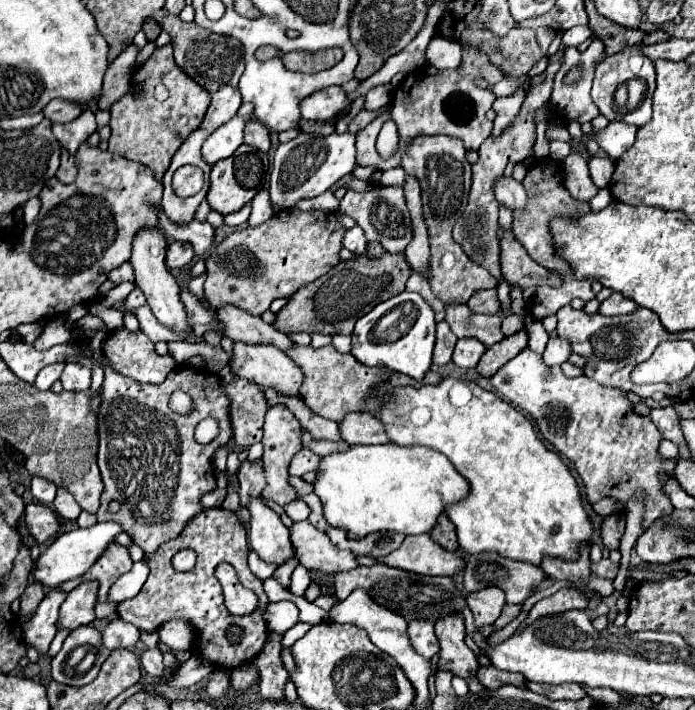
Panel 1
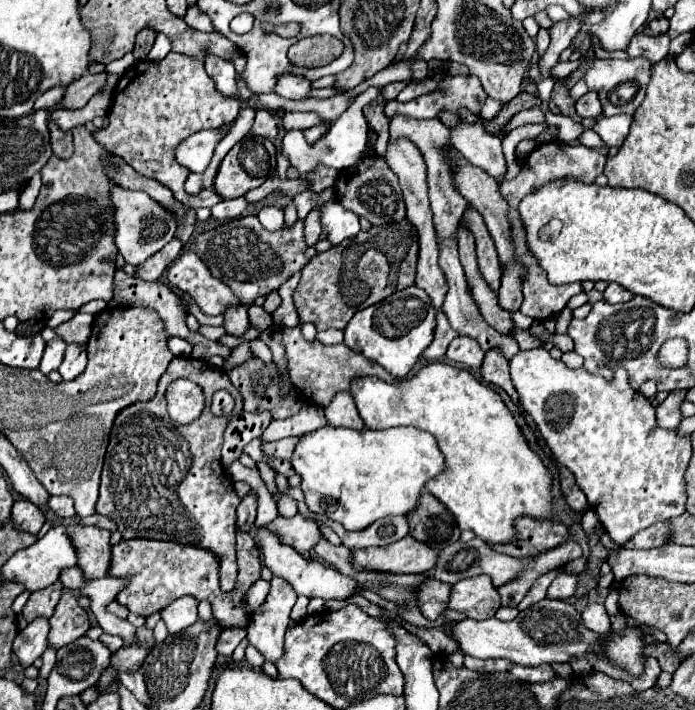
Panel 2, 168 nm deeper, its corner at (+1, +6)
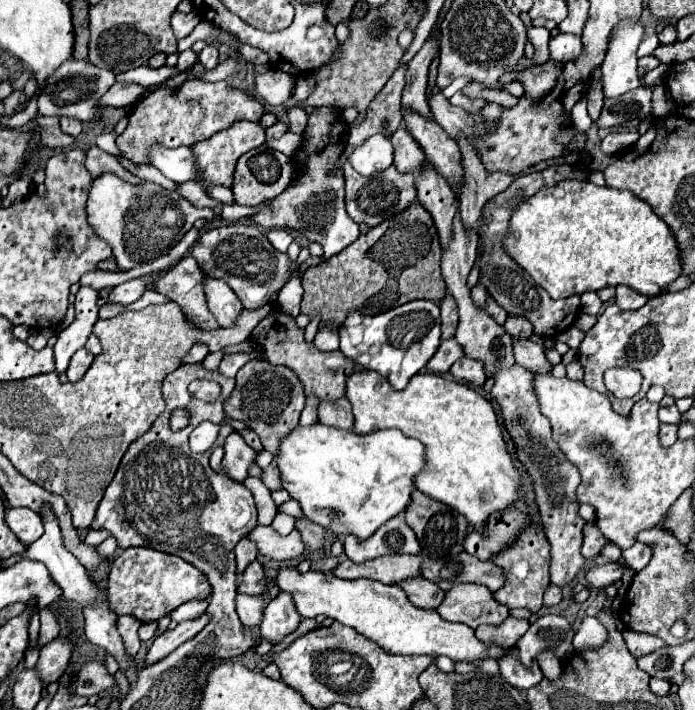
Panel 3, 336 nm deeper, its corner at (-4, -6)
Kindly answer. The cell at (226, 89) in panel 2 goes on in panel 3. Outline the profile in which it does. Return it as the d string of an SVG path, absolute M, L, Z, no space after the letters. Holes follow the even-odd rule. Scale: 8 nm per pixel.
M209 44L209 46L199 54L199 62L201 62L207 70L213 70L213 68L219 64L219 50L217 50L217 46Z

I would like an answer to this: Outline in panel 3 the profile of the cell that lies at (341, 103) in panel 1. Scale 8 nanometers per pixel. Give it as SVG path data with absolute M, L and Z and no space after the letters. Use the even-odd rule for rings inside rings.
M267 70L263 74L255 74L255 96L271 106L283 106L295 88L295 80L291 74L281 70Z

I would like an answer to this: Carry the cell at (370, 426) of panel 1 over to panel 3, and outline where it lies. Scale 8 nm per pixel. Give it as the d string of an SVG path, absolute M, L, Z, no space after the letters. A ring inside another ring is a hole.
M339 398L335 402L321 402L317 412L319 412L319 422L323 422L325 426L353 432L355 420L351 412L351 402L347 398Z

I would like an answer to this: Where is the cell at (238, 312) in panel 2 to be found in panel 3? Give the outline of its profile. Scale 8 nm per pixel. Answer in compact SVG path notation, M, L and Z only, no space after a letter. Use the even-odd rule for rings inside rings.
M207 276L205 278L205 296L207 296L209 310L217 318L219 326L233 326L243 310L235 292L231 292L231 288L227 288L227 284L223 284L223 280Z

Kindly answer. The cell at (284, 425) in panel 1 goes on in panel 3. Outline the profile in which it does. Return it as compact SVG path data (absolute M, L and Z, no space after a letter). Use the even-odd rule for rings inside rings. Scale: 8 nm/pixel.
M233 432L229 434L229 438L225 440L225 458L223 458L223 466L227 470L227 474L237 480L243 482L249 476L249 466L255 464L257 452L253 448L249 448L245 444L245 440Z

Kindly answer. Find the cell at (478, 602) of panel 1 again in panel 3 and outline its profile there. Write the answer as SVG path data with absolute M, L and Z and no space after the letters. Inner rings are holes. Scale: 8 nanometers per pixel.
M457 584L447 594L437 608L443 620L463 622L471 628L481 624L499 626L509 616L509 608L499 604L489 588L477 584Z

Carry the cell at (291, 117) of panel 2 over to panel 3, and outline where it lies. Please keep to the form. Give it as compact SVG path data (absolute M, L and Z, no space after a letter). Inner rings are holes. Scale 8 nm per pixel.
M293 108L289 114L289 130L291 132L297 132L297 134L303 134L305 128L307 128L307 120L309 120L309 114L303 110L303 108Z

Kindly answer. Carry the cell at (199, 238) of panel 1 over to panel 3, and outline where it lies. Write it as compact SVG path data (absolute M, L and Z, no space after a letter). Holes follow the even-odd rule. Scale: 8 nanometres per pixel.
M91 146L87 150L87 162L85 162L87 170L91 172L91 176L101 176L103 172L111 172L123 180L127 180L129 184L139 184L139 176L131 174L127 168L123 168L123 164L113 156L113 154L107 154L103 150L99 150L97 146Z

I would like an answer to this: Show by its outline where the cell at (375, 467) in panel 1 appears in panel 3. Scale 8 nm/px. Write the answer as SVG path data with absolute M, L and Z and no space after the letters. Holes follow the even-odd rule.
M315 424L309 428L297 426L281 440L279 446L279 470L283 478L283 488L291 494L291 498L301 504L303 514L311 522L323 526L337 536L353 534L359 540L373 536L379 526L407 510L411 502L411 492L415 488L415 478L425 466L425 446L415 438L409 440L399 430L377 430L361 436L347 430L335 430L325 424Z

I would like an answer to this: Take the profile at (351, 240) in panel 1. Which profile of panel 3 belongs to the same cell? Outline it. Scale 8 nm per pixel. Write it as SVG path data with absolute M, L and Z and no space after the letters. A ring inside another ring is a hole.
M317 108L309 116L309 126L305 130L305 144L299 150L301 180L297 182L297 186L291 186L283 194L279 194L269 208L255 214L253 222L267 230L273 228L299 230L307 236L309 242L319 242L323 246L325 258L339 254L343 248L355 242L361 236L359 224L355 224L345 212L345 192L343 192L345 180L343 172L335 170L335 162L341 156L345 144L347 144L347 126L343 124L339 110Z

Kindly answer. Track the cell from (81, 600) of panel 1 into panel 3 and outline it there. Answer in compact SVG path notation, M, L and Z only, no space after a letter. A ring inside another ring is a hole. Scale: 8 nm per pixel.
M57 636L47 646L41 648L37 670L39 670L45 686L49 682L57 682L63 676L63 672L69 666L69 660L73 656L73 650L75 650L75 644L69 636Z

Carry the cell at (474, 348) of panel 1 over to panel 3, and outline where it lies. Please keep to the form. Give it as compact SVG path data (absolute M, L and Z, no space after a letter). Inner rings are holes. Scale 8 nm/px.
M463 356L459 362L455 362L449 372L457 380L465 380L471 384L483 384L487 380L487 374L483 372L483 364L479 364L479 360L471 360L467 356Z

